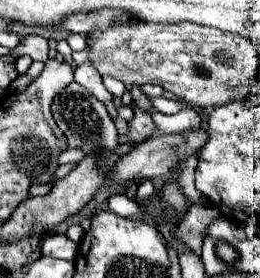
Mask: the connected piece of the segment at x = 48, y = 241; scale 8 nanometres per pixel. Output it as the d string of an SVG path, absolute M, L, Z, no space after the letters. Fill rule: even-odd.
M52 235L52 237L44 239L40 255L58 257L58 259L74 259L76 249L78 249L78 245L72 243L66 235Z

